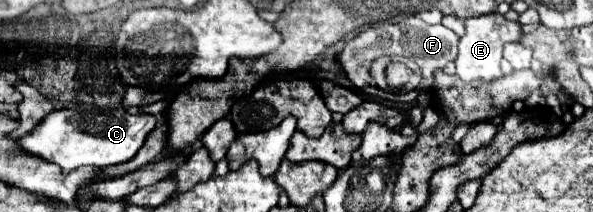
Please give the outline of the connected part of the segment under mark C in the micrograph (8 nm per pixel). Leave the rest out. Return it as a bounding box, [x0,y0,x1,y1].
[20,109,156,171]

